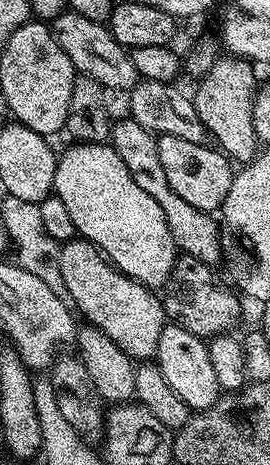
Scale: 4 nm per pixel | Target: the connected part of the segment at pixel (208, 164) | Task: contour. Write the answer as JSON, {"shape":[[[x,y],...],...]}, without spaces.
{"shape":[[[166,136],[157,139],[158,162],[166,170],[166,182],[182,202],[190,202],[200,212],[219,213],[224,205],[226,193],[230,191],[230,182],[234,175],[233,161],[229,160],[219,148],[207,143],[186,142],[186,138]]]}

